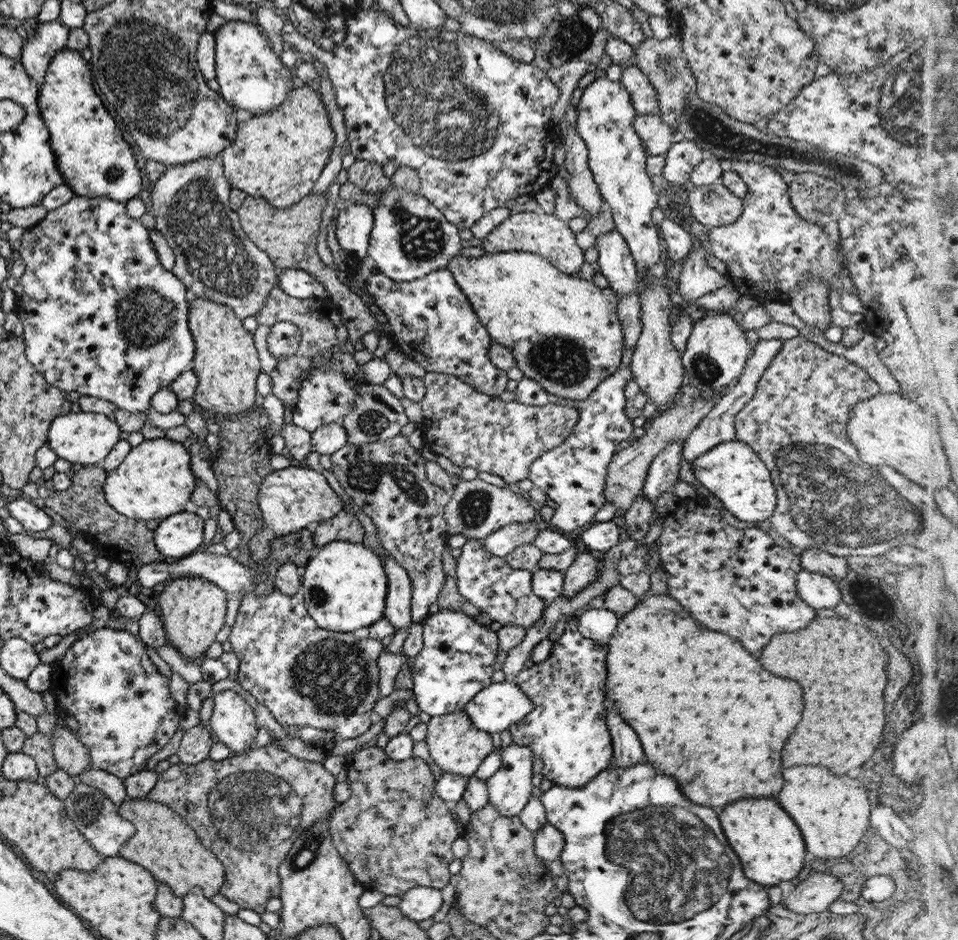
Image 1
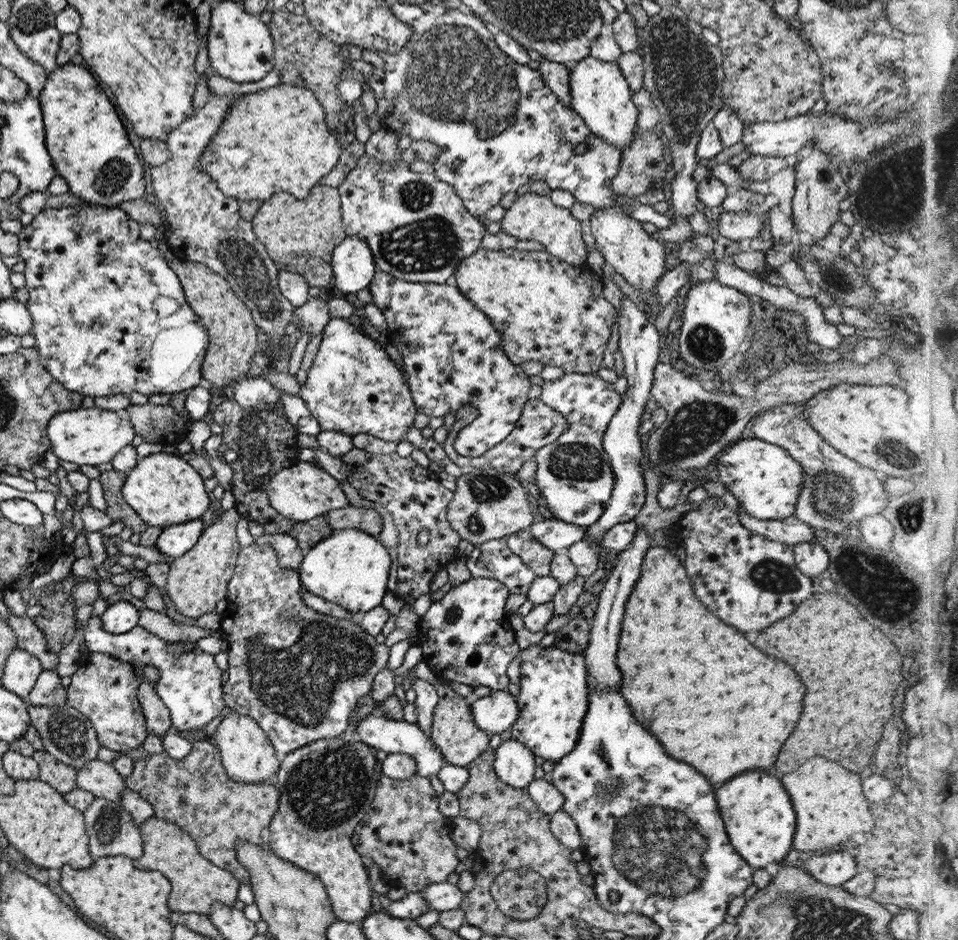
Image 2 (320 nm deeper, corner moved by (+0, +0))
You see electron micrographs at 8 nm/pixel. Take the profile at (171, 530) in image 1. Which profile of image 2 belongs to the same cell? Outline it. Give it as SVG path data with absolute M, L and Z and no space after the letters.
M203 518L162 528L157 536L155 546L159 553L175 558L188 552L199 539L203 530Z

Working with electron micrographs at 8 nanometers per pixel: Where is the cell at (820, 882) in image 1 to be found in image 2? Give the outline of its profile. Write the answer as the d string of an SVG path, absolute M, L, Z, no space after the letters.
M835 851L809 858L803 869L819 884L841 887L857 873L859 867L855 863L852 853Z

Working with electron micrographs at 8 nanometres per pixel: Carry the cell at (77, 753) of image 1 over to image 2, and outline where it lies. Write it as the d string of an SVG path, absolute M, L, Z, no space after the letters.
M88 760L88 764L76 769L76 786L90 792L94 798L119 802L126 789L124 778L117 774L111 763Z

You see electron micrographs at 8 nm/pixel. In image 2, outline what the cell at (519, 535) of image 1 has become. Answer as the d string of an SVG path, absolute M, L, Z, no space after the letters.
M555 518L543 519L529 526L531 540L554 552L566 550L573 543L583 539L585 528L569 524Z

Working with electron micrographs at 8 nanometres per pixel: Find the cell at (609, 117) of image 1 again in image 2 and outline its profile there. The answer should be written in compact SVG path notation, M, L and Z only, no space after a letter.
M588 56L579 60L579 62L573 63L571 67L572 69L568 72L569 106L571 110L583 119L587 128L589 128L595 137L607 141L622 152L624 146L628 145L633 133L637 130L636 120L638 117L637 109L632 101L632 92L626 83L625 77L621 75L619 68L617 68L614 62L599 62L599 60L589 58Z

